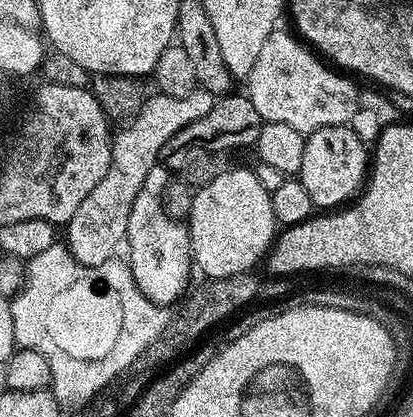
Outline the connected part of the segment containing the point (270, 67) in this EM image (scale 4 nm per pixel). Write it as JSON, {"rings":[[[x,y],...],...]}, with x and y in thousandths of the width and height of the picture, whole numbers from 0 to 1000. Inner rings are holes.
{"rings":[[[661,74],[646,101],[637,101],[637,120],[627,120],[613,173],[598,187],[598,228],[613,242],[617,264],[627,264],[634,290],[695,293],[695,302],[731,321],[782,302],[843,300],[855,269],[869,257],[864,211],[843,192],[847,185],[760,132],[707,74],[680,74]]]}

